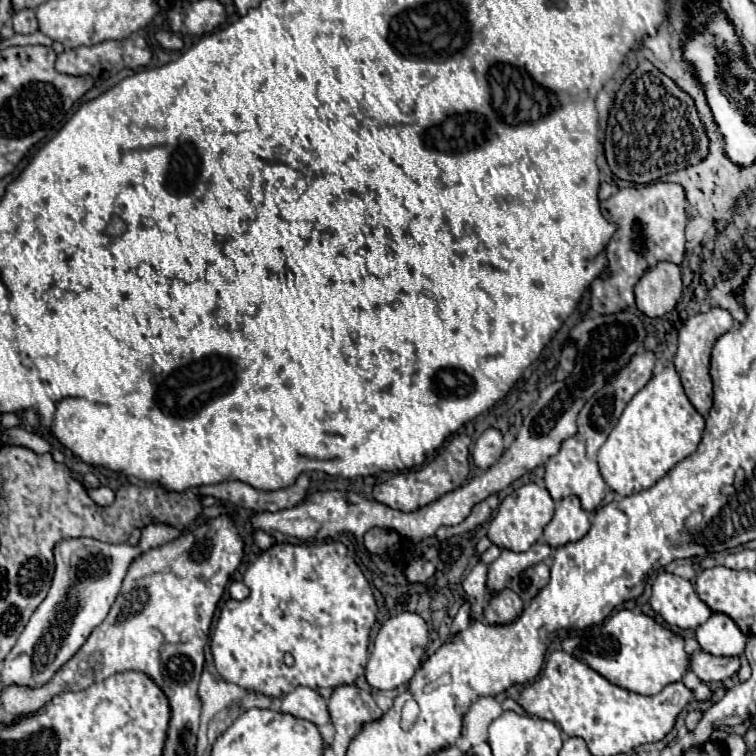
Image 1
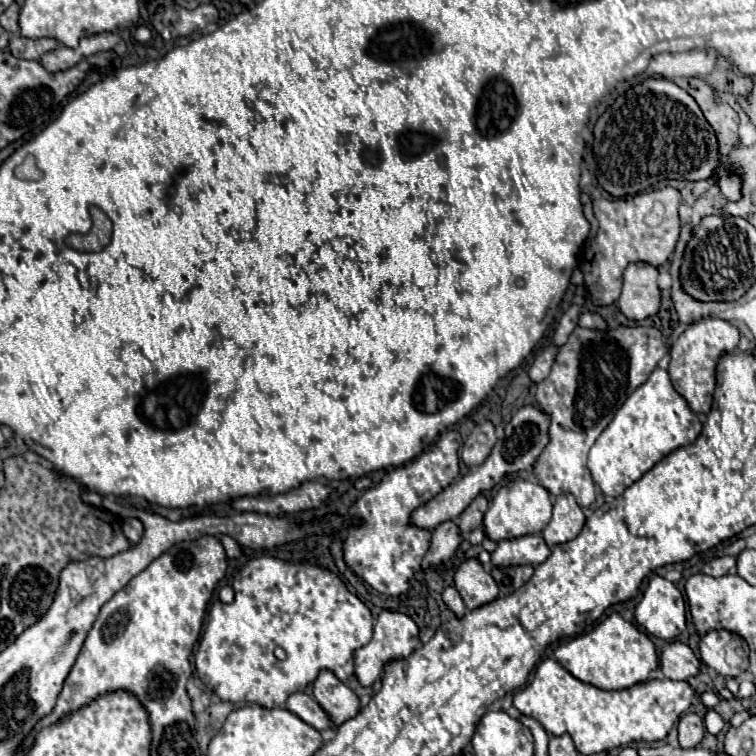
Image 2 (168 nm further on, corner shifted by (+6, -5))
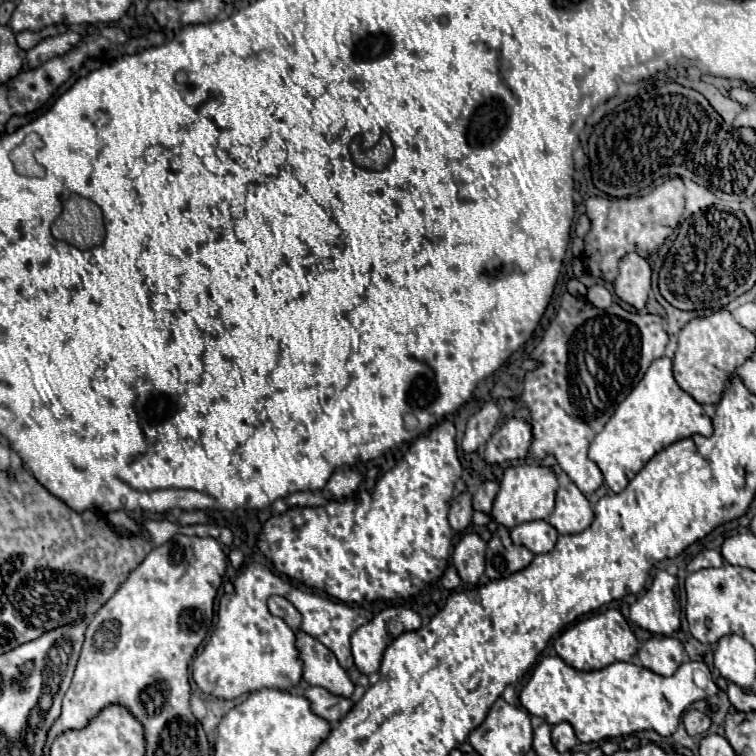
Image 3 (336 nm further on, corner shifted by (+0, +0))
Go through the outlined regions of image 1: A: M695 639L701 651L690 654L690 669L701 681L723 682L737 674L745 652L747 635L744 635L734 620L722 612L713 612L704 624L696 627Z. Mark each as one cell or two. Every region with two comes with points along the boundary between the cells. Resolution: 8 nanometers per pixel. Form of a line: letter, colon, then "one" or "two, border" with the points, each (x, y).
A: two, border (701, 651), (707, 651), (714, 655), (739, 655), (741, 657)

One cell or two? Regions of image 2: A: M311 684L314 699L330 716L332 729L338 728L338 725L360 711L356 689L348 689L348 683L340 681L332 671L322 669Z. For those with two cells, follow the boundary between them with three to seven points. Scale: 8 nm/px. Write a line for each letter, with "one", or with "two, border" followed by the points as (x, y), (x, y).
A: one

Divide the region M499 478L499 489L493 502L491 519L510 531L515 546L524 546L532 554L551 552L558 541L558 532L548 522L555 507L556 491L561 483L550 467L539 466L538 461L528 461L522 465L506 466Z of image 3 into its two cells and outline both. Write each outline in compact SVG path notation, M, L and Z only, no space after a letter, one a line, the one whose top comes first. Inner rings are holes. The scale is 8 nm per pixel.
M528 461L518 466L506 466L501 475L504 478L499 478L499 489L491 510L491 519L497 525L512 531L512 528L524 522L548 521L554 511L556 491L561 485L550 467L539 466L538 461Z
M546 520L524 522L510 531L512 543L528 548L534 555L551 552L556 547L558 536L557 530Z

